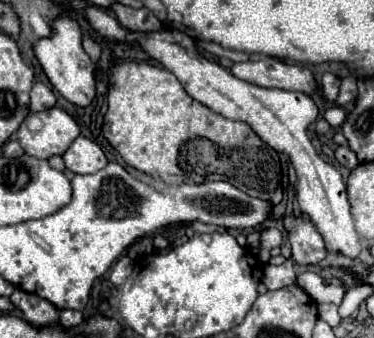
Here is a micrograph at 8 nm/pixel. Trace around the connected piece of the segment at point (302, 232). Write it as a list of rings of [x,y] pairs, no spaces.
[[[285,218],[285,228],[289,230],[289,240],[293,248],[291,260],[297,264],[317,264],[325,258],[327,250],[321,240],[321,234],[313,228],[311,220]]]

